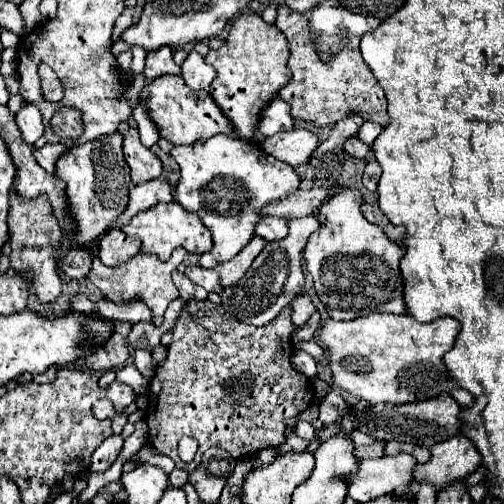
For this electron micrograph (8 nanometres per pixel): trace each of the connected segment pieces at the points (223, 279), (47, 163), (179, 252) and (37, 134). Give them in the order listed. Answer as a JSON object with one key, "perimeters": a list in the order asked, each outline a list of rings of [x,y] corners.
{"perimeters":[[[[255,236],[253,242],[249,242],[249,246],[245,246],[245,250],[241,250],[241,254],[237,254],[237,258],[223,262],[215,268],[201,268],[201,266],[187,266],[185,276],[197,284],[203,286],[207,292],[217,292],[221,294],[221,290],[225,286],[237,284],[243,274],[247,272],[247,268],[253,264],[253,260],[259,256],[259,252],[265,248],[267,240]]],[[[45,144],[43,148],[35,150],[35,158],[45,168],[45,172],[55,174],[55,162],[65,152],[67,152],[67,146],[65,144]]],[[[175,248],[173,254],[171,254],[171,258],[169,258],[167,262],[161,262],[155,254],[141,254],[141,252],[139,252],[137,258],[131,258],[129,262],[119,264],[119,266],[115,266],[115,268],[109,268],[109,266],[105,266],[105,264],[93,260],[93,268],[91,268],[91,272],[89,272],[89,278],[91,278],[91,282],[93,282],[107,298],[111,298],[111,300],[117,302],[117,304],[127,302],[127,300],[131,300],[131,298],[143,300],[143,302],[151,308],[151,312],[153,312],[153,324],[155,324],[155,326],[161,326],[161,322],[163,322],[163,312],[167,310],[167,306],[169,306],[173,300],[179,298],[179,292],[177,292],[177,288],[175,288],[175,284],[173,284],[173,280],[171,280],[171,274],[173,274],[173,270],[183,262],[185,256],[187,256],[187,250]]],[[[25,102],[25,104],[21,106],[21,110],[17,112],[15,120],[17,120],[17,126],[21,128],[23,140],[25,140],[27,144],[33,144],[33,142],[35,142],[37,138],[41,138],[43,132],[45,132],[41,110],[39,110],[37,106],[33,106],[31,102]]]]}

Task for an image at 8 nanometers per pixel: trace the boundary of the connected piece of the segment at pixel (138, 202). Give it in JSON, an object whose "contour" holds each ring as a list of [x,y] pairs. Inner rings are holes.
{"contour":[[[155,178],[143,184],[137,184],[131,188],[129,192],[129,206],[125,210],[125,214],[121,214],[121,218],[117,220],[121,226],[127,224],[137,212],[147,210],[151,206],[155,206],[157,202],[169,202],[173,200],[173,186],[169,182],[165,182],[163,178]]]}

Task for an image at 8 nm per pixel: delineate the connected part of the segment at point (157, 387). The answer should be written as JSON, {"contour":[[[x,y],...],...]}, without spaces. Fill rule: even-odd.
{"contour":[[[189,300],[171,330],[173,342],[167,348],[167,360],[163,366],[157,368],[149,384],[149,406],[145,410],[149,444],[157,452],[173,458],[177,468],[185,468],[187,472],[191,472],[199,466],[203,452],[213,446],[227,450],[233,458],[241,458],[253,456],[265,446],[277,446],[285,442],[287,420],[307,410],[313,402],[311,380],[291,366],[293,330],[295,326],[291,322],[289,306],[281,310],[281,314],[267,326],[255,328],[233,320],[221,304],[211,304],[209,300]],[[183,436],[191,436],[199,442],[197,458],[193,458],[193,462],[183,462],[177,456],[177,444]]]}

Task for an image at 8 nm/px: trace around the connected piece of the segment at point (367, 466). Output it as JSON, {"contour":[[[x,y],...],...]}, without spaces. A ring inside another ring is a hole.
{"contour":[[[411,454],[381,456],[377,460],[361,460],[359,472],[349,478],[349,496],[367,502],[383,494],[399,494],[413,482],[417,460]]]}

